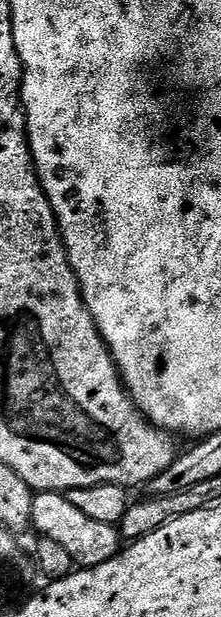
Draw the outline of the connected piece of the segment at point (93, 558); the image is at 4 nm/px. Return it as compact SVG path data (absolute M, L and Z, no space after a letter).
M43 490L35 493L32 500L31 520L33 529L41 537L57 540L65 548L74 561L75 567L99 566L118 555L123 549L124 539L118 526L100 524L100 520L88 520L84 512L79 512L67 500L65 493L56 490Z

